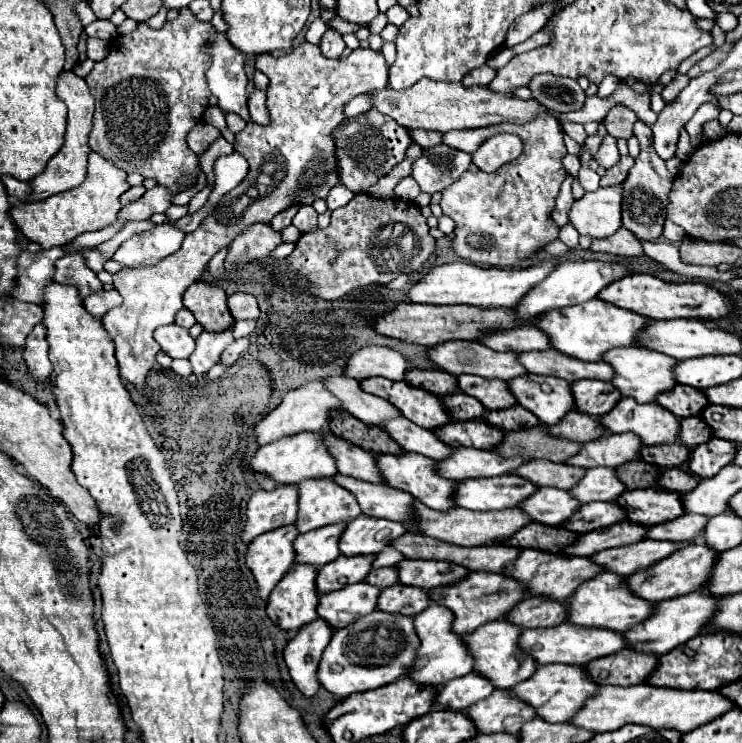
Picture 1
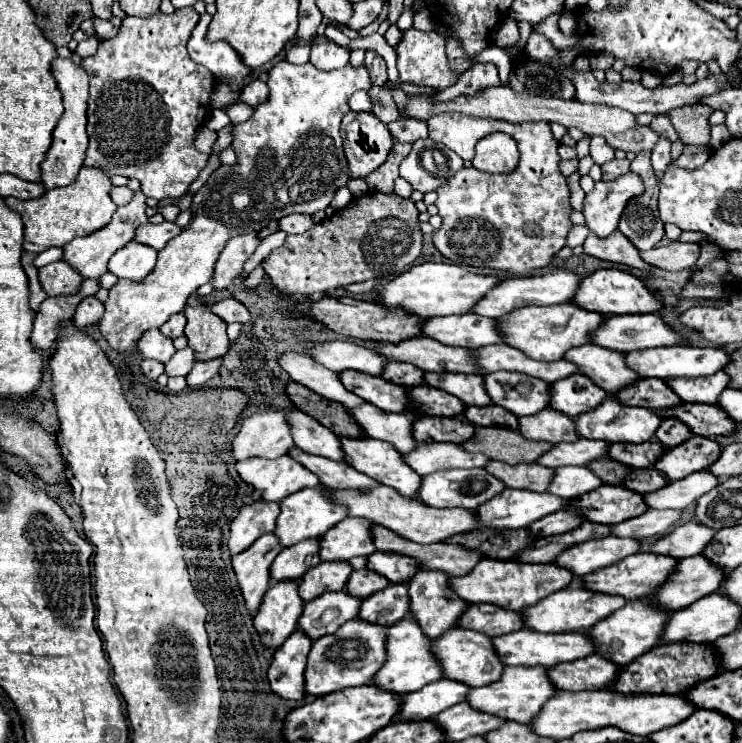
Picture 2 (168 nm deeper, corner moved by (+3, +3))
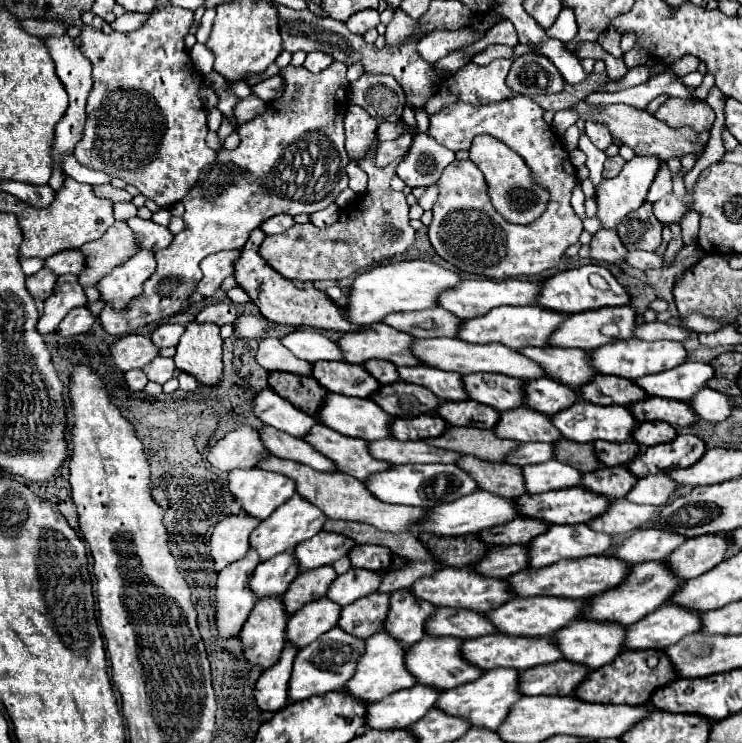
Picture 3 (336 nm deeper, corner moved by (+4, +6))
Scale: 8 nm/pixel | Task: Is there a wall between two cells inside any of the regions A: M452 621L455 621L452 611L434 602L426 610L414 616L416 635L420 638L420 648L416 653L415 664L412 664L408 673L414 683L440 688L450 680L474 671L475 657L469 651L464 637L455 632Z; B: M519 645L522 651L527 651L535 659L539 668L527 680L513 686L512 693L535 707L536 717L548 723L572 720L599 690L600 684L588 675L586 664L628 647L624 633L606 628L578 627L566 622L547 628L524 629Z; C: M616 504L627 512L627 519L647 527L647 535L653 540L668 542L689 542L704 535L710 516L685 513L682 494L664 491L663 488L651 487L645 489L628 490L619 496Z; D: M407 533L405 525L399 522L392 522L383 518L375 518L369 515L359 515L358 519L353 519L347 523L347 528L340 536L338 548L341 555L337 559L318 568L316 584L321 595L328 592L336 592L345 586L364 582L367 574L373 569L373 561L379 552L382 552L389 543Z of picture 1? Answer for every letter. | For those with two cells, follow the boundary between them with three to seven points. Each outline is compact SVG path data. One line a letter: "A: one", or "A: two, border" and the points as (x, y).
A: one
B: two, border (539, 665), (559, 662), (585, 666)
C: two, border (686, 513), (666, 522), (663, 521), (647, 527)
D: two, border (341, 554), (350, 556), (359, 554), (375, 555)

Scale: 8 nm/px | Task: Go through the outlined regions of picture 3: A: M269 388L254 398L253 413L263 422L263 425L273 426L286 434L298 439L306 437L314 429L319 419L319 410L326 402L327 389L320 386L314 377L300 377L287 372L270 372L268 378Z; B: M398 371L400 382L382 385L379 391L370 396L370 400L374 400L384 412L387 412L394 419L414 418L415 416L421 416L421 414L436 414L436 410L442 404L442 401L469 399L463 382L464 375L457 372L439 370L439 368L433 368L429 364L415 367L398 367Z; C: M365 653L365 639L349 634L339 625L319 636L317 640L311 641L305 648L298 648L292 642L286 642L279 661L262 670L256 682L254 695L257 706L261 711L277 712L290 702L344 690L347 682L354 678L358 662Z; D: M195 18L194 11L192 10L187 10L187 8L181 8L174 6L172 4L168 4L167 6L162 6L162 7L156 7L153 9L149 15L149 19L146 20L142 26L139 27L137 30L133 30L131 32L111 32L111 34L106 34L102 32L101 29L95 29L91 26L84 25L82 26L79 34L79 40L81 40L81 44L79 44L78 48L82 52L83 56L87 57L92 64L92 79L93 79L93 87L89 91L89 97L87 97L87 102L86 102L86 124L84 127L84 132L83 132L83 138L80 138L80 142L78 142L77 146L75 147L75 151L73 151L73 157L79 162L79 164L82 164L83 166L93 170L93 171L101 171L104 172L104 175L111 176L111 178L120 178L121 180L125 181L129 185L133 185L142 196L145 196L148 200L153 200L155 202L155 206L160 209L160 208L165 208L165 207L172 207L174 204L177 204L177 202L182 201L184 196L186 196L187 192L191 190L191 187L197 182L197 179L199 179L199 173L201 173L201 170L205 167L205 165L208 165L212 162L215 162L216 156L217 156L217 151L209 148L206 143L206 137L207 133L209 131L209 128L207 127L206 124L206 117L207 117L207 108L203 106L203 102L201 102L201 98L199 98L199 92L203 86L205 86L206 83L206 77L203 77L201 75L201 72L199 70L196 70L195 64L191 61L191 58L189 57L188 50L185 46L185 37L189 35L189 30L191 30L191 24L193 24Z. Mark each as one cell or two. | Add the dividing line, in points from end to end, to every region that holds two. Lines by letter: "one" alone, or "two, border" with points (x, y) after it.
A: two, border (270, 386), (292, 405), (308, 413), (318, 422)
B: two, border (400, 381), (424, 385), (441, 401)
C: two, border (300, 648), (294, 655), (288, 682), (287, 696), (290, 701)
D: one

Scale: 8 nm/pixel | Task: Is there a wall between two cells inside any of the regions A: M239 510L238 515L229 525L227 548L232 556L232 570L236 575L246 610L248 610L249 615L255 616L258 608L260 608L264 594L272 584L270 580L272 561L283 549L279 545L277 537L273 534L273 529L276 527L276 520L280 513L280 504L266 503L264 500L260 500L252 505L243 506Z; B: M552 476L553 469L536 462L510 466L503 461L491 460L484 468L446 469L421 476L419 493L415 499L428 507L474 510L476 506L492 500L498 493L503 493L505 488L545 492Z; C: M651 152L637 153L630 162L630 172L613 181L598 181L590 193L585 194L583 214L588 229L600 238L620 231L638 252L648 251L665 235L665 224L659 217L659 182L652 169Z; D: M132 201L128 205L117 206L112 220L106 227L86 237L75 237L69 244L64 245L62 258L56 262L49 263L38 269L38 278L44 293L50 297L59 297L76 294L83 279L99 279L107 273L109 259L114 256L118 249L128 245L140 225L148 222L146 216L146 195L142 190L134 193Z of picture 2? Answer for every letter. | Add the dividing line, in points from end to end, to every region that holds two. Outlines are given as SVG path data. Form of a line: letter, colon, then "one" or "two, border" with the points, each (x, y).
A: two, border (272, 533), (265, 532), (261, 534), (246, 548), (232, 556)
B: two, border (482, 468), (485, 468), (498, 478), (505, 487)
C: two, border (630, 171), (639, 176), (644, 189), (623, 208), (617, 229)
D: two, border (61, 259), (72, 267), (83, 278)

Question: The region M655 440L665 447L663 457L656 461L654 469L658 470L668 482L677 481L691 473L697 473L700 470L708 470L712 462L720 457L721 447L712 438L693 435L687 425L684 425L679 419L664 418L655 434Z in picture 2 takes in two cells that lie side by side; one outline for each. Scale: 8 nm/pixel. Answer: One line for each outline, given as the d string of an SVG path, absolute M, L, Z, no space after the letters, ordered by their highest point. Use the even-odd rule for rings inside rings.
M664 418L655 434L655 440L658 440L663 447L670 449L687 441L692 432L679 419Z
M692 435L676 447L665 448L663 457L656 461L654 469L658 470L668 482L677 481L691 473L708 470L712 462L720 457L721 447L712 438Z

